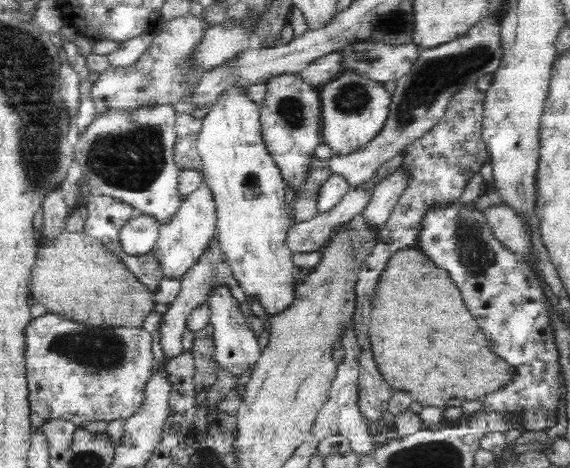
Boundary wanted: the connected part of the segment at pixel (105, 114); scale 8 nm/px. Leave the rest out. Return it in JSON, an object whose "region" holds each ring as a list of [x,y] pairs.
{"region":[[[140,103],[127,109],[108,107],[95,112],[91,122],[79,131],[74,146],[74,161],[81,168],[85,183],[93,197],[113,197],[132,206],[137,213],[150,215],[158,222],[165,222],[179,208],[182,198],[178,193],[178,177],[181,170],[176,166],[174,146],[178,140],[179,113],[171,103]]]}

